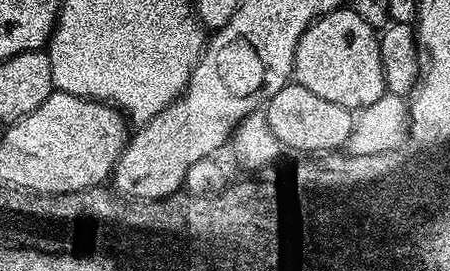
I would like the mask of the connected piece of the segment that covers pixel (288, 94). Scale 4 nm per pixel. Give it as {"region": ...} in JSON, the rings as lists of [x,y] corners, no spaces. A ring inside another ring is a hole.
{"region":[[[290,81],[279,93],[275,93],[267,101],[263,111],[271,133],[282,148],[297,153],[336,152],[348,144],[353,132],[354,112],[343,105],[335,105],[335,101],[326,101],[323,97],[311,93],[311,89],[303,89],[295,81]]]}

